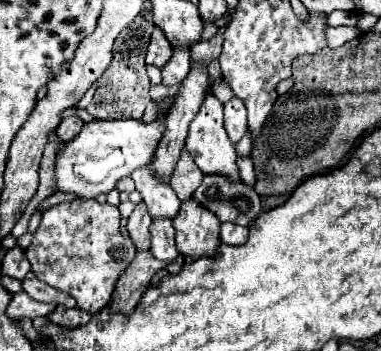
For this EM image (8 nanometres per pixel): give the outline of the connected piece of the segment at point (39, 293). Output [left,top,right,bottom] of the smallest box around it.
[23,279,77,307]

